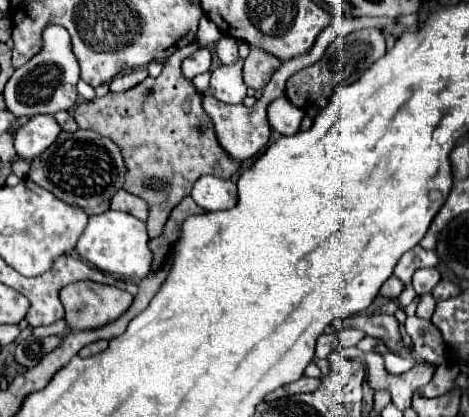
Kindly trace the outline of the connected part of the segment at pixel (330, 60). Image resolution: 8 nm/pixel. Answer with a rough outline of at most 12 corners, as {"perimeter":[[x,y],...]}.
{"perimeter":[[377,28],[335,38],[325,56],[287,80],[311,108],[353,84],[385,54]]}

